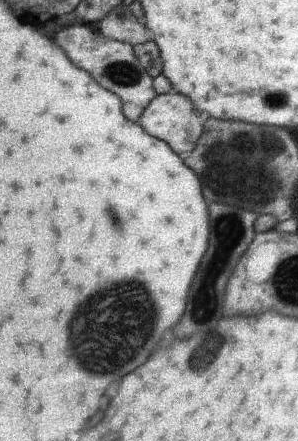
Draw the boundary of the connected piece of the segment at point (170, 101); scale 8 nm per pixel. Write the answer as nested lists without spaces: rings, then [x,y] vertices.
[[[174,92],[172,94],[157,94],[143,111],[140,125],[144,127],[146,133],[165,141],[170,149],[174,150],[174,153],[180,155],[180,153],[190,153],[196,147],[204,130],[206,119],[208,119],[206,112],[194,111],[190,99]]]

